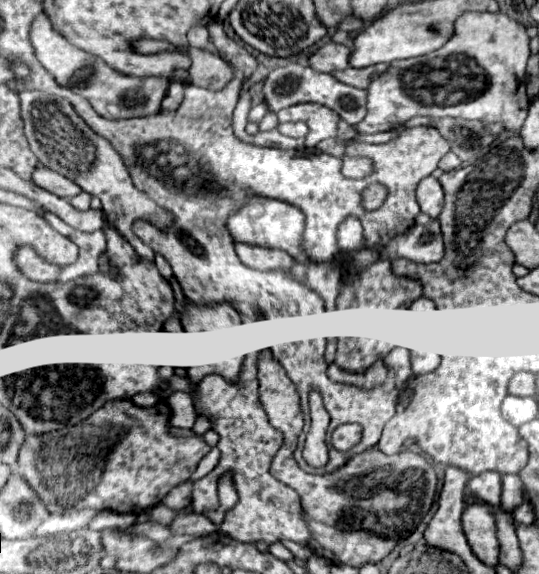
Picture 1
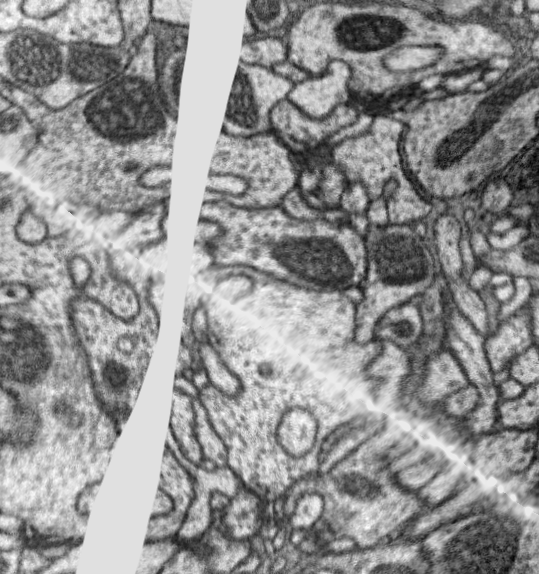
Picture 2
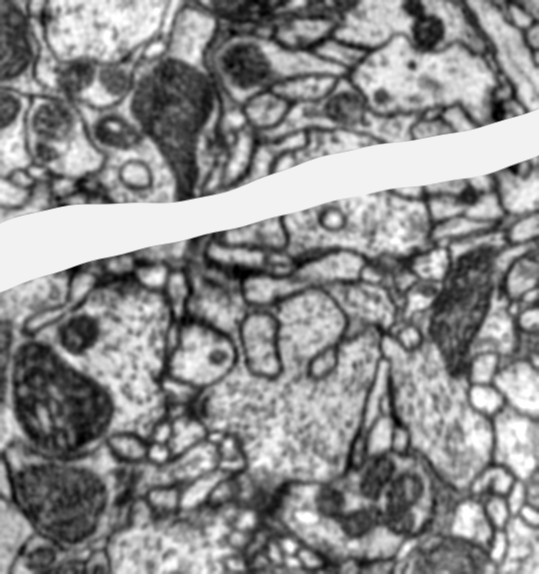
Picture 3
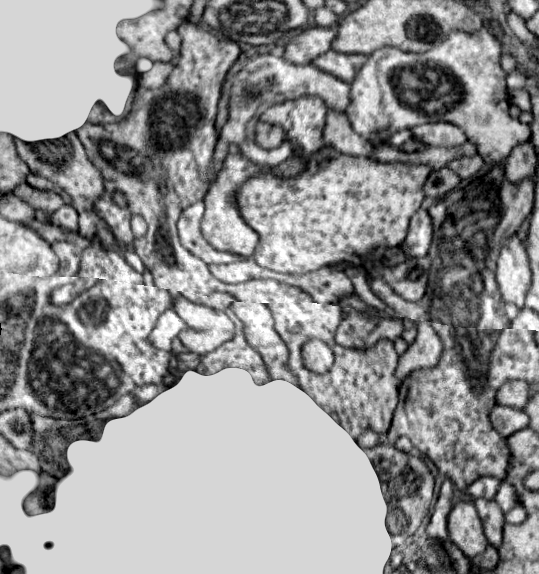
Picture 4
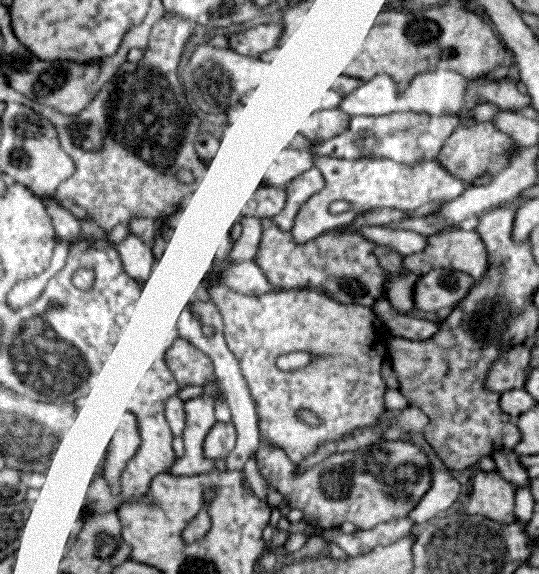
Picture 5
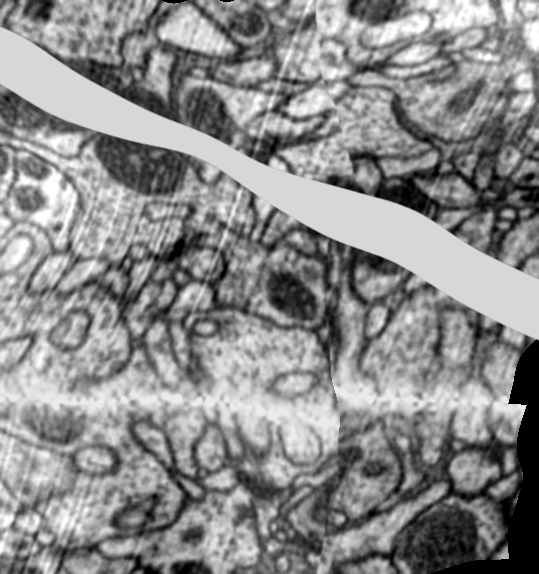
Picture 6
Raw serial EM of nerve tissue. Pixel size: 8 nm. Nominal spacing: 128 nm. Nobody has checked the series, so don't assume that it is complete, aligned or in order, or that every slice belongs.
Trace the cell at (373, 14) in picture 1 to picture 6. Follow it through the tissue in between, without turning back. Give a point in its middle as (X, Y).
(305, 3)

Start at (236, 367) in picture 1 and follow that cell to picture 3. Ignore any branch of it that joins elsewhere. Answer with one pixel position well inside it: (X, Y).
(205, 359)

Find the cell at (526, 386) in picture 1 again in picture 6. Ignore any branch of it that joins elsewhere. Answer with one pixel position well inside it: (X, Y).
(459, 343)

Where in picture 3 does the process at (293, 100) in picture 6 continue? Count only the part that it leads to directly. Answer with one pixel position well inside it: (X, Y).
(400, 78)

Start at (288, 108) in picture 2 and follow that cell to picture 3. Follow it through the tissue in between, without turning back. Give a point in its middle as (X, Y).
(313, 88)

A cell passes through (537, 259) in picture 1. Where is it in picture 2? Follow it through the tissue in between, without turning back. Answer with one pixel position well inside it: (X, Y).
(496, 197)

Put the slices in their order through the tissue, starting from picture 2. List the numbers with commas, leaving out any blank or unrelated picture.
2, 6, 5, 3, 4, 1

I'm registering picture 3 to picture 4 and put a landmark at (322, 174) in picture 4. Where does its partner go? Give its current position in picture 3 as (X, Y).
(339, 144)

